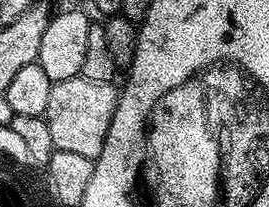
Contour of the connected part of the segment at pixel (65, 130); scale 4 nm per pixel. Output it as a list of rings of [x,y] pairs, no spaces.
[[[82,75],[51,85],[49,105],[45,105],[45,118],[56,151],[77,153],[93,161],[99,156],[109,131],[109,121],[117,109],[120,88],[115,86],[114,82],[89,81]]]

